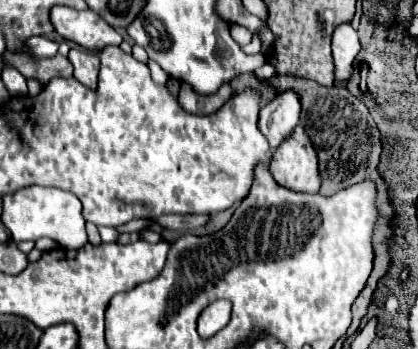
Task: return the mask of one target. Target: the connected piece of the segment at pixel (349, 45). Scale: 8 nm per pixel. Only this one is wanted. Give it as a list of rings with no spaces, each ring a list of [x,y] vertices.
[[[339,24],[333,34],[333,60],[335,80],[349,80],[353,72],[353,60],[361,50],[357,30],[351,24]]]

